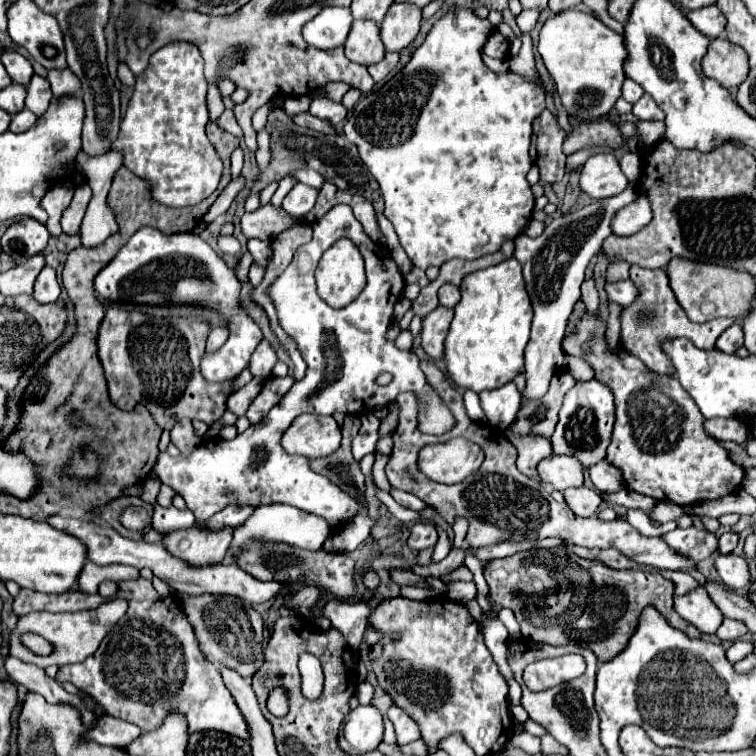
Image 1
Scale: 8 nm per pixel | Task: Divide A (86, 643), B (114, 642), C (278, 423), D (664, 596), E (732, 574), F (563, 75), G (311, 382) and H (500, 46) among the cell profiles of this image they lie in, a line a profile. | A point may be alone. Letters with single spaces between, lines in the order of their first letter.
A
B
C G
D
E
F
H

